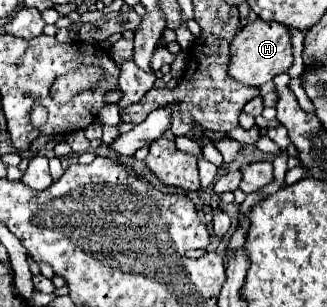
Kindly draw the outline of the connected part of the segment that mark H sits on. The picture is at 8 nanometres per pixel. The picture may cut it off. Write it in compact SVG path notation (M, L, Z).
M256 20L252 24L246 24L234 38L232 46L230 46L230 54L232 54L232 66L230 72L232 78L236 78L238 82L246 84L246 86L262 86L270 80L274 80L274 76L288 72L288 68L294 62L292 56L292 42L290 42L290 28L278 22L266 22L266 20Z

